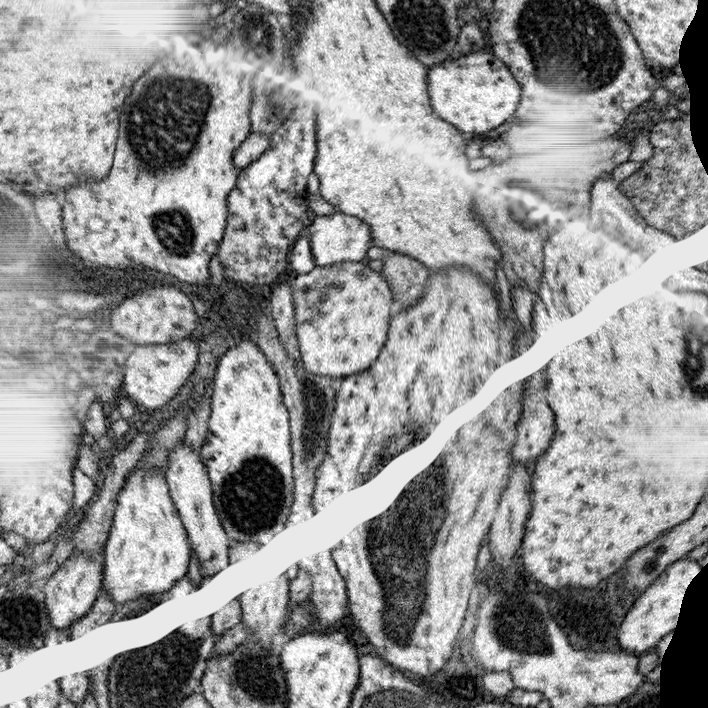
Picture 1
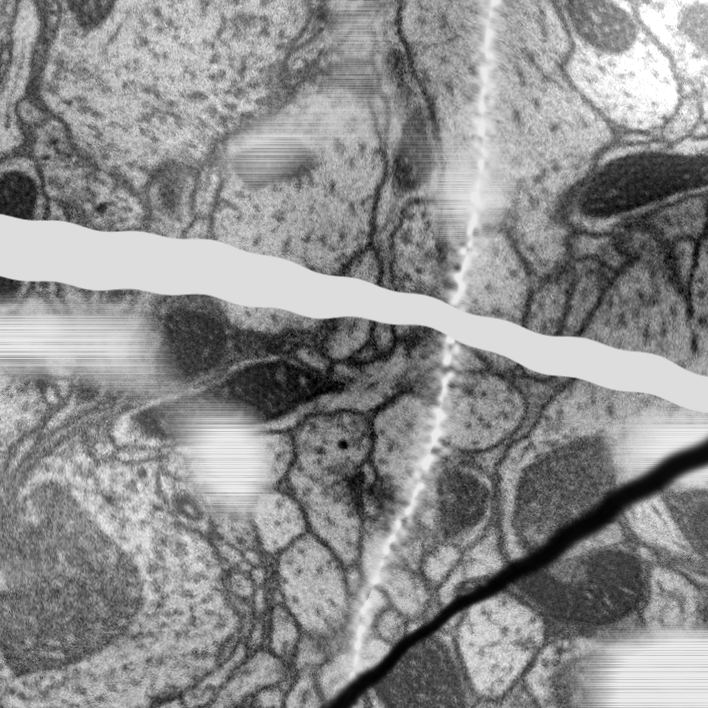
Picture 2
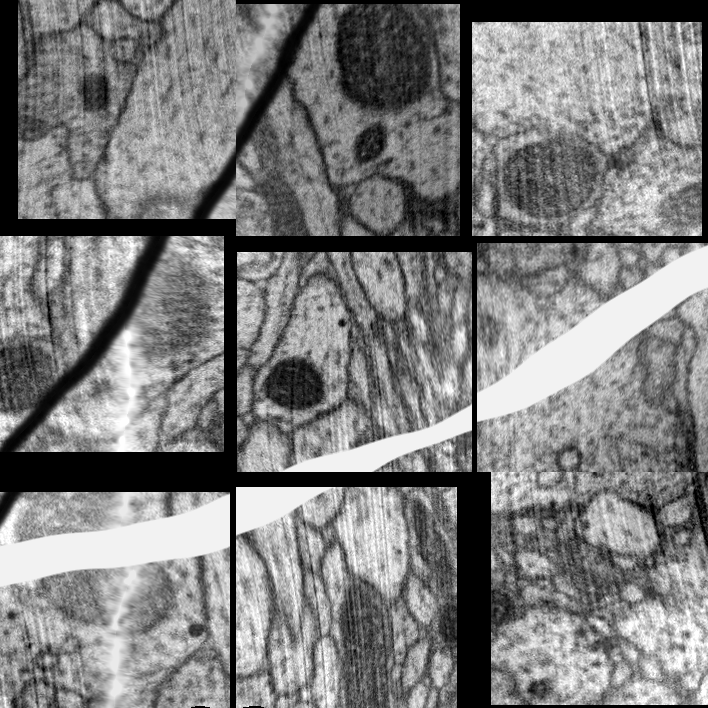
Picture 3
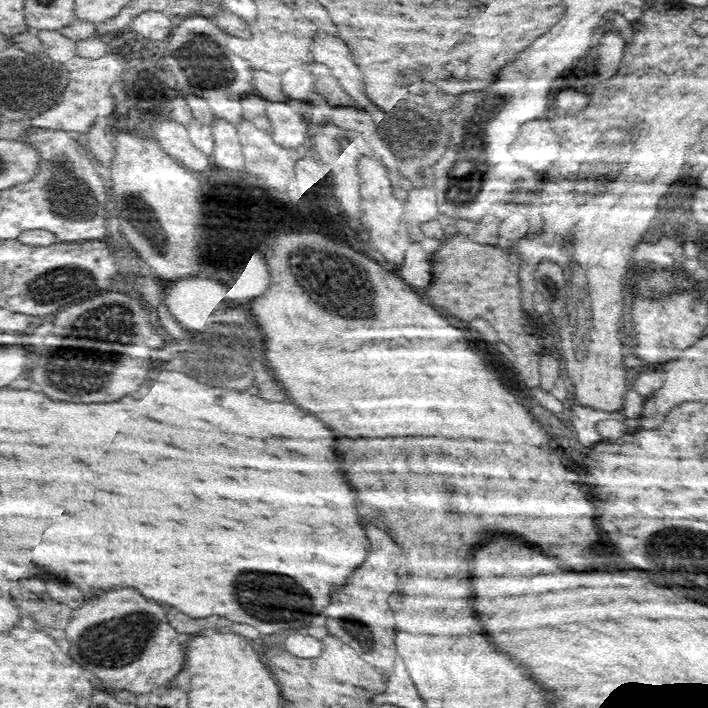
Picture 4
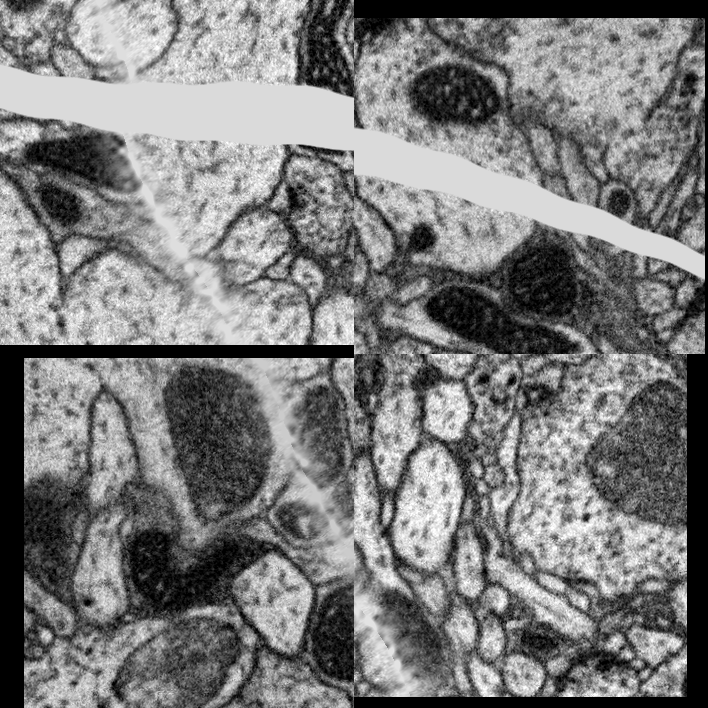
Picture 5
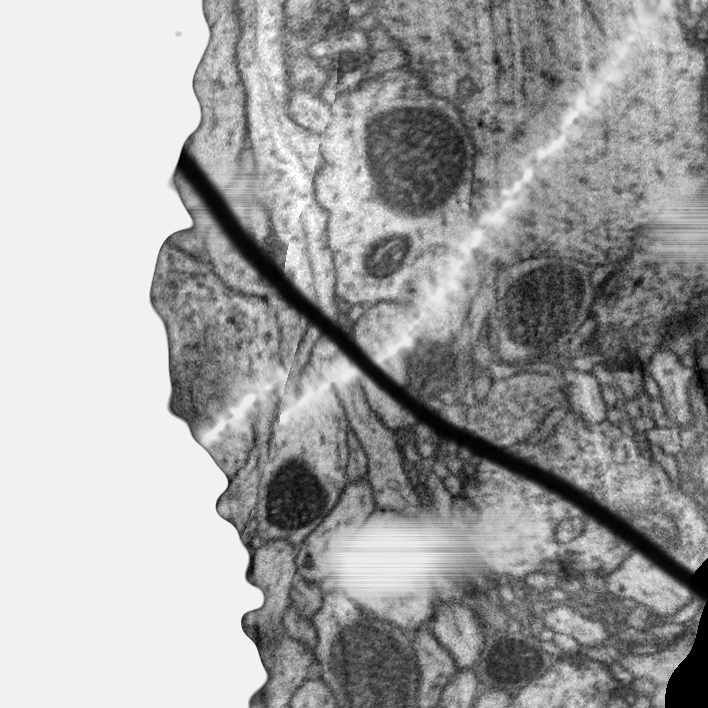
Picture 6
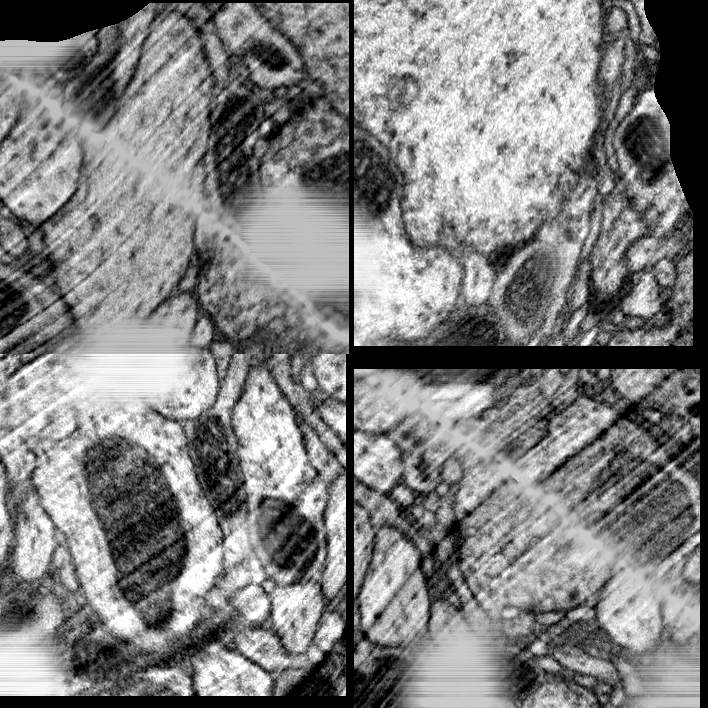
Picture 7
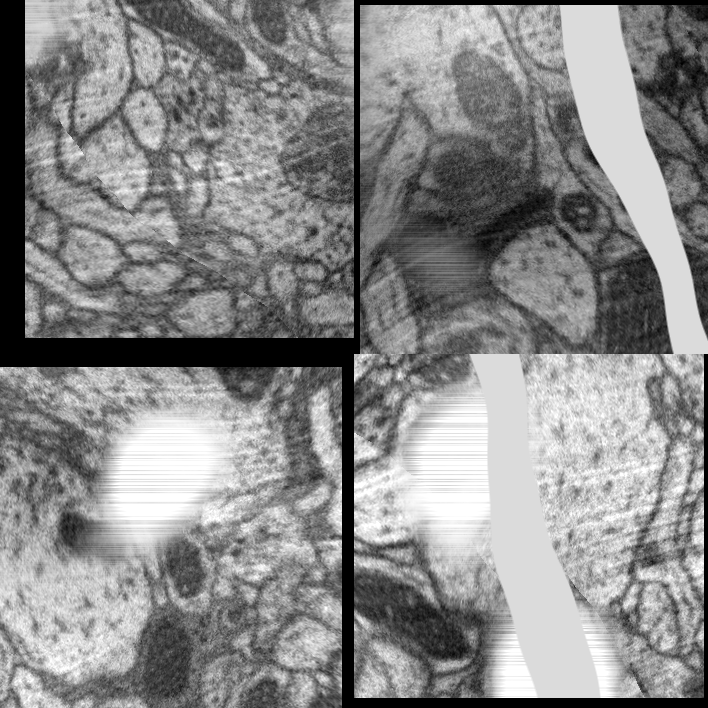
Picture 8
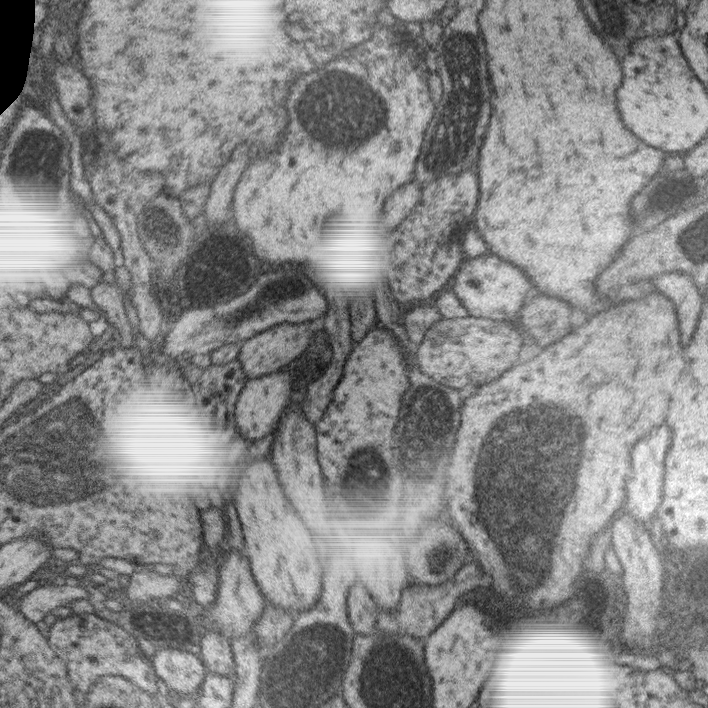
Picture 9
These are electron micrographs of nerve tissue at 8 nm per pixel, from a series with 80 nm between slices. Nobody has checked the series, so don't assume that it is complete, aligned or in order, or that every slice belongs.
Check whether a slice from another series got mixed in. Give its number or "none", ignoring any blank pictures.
4

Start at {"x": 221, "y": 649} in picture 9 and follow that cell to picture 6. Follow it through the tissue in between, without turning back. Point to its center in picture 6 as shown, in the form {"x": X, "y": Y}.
{"x": 456, "y": 701}

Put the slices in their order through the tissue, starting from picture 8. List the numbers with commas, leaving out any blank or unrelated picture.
8, 2, 5, 9, 7, 1, 6, 3

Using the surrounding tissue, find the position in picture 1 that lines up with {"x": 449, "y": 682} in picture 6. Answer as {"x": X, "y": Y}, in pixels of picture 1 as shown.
{"x": 82, "y": 683}

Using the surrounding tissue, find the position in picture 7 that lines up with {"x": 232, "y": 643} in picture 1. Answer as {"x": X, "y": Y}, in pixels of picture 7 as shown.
{"x": 327, "y": 673}

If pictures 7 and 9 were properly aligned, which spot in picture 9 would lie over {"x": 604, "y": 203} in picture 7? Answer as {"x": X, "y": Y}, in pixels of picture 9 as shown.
{"x": 81, "y": 197}

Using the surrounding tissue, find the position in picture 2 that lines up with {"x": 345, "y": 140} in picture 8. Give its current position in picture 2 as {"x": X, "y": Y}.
{"x": 55, "y": 563}

